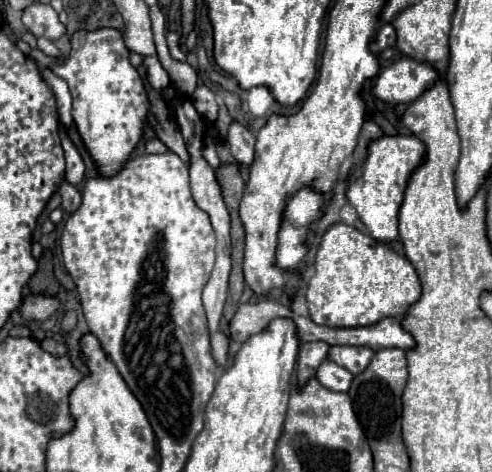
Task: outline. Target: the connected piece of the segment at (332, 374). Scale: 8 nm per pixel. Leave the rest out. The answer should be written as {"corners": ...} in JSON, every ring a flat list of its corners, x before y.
{"corners":[[325,361,317,371,317,381,331,391,349,391,353,375,333,361]]}

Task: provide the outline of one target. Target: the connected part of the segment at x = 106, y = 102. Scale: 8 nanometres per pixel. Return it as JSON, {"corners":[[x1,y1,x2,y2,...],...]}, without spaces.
{"corners":[[97,29,77,31,71,39,71,55,65,65,51,71,69,83,73,95,73,119,81,139,99,165,101,175,115,175,139,143,147,119,149,101,137,69,129,63,129,49,123,45,121,31]]}

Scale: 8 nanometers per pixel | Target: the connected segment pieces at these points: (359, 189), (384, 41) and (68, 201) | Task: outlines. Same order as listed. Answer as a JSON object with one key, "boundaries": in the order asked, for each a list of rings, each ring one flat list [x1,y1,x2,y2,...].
{"boundaries":[[[413,135,381,137,369,143,369,155,363,163,363,173,347,187,347,199,357,209,359,219,373,239,385,243,399,239,399,207,403,203,409,177,421,163,425,163,425,143]],[[383,23,381,29,377,31,377,37,375,37,371,49,377,53,377,51,383,51,385,47,393,47,395,41,397,41,397,35,395,35,393,25,391,23]],[[61,183,61,187,59,187,59,193,61,193,61,199,63,199,63,209,67,211,67,213,73,213,73,211,77,211,77,207,79,207,79,201,81,201,81,195,79,195,79,191,71,185,71,183]]]}

